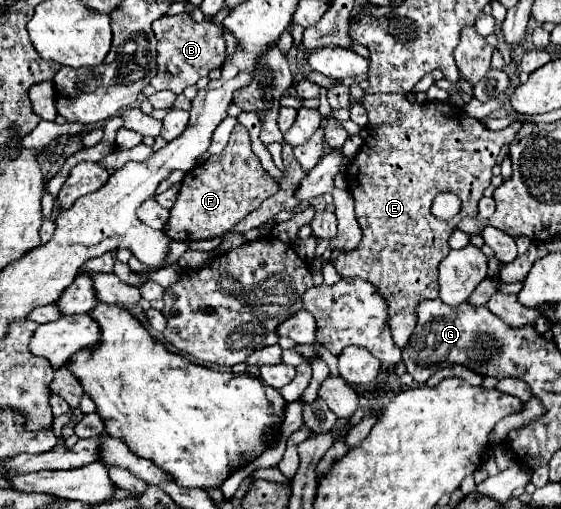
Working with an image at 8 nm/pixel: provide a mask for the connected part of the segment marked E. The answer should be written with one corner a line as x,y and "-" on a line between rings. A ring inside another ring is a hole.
367,95
363,105
369,113
371,125
381,125
375,133
371,133
359,153
349,161
345,179
349,185
349,193
355,199
355,215
357,223
363,231
361,243
351,251
341,251
333,261
337,273
347,277
359,277
371,283
377,293
387,299
387,323
391,327
391,335
397,347
405,347
409,335
415,329
417,315
415,307
423,299
439,297
437,283
437,267
451,251
447,245
449,235
457,229
457,223
463,217
477,217
477,205
483,197
483,191
491,183
491,169
497,161
497,155
503,143
511,143
521,129
521,123
513,123
501,131
487,129
481,121
469,117
463,109
451,103
417,103
409,101
405,95
-
449,191
461,199
461,213
449,221
439,221
431,215
431,203
435,195

